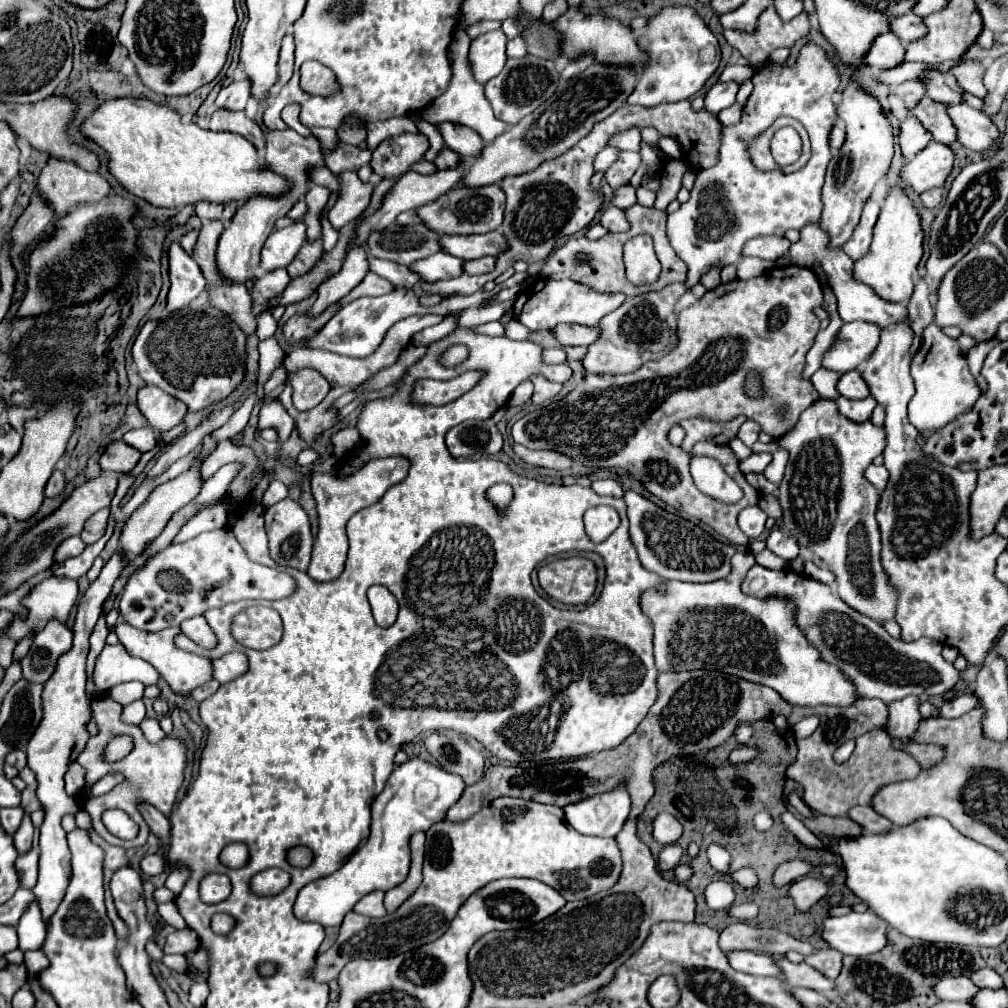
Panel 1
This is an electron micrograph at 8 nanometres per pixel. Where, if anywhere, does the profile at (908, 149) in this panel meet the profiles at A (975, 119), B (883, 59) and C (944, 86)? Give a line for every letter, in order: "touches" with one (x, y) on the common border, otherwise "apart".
A: apart
B: apart
C: apart

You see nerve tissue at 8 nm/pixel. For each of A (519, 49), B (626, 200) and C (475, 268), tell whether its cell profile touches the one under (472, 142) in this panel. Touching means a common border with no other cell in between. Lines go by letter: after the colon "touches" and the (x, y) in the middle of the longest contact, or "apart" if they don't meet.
A: apart
B: apart
C: apart

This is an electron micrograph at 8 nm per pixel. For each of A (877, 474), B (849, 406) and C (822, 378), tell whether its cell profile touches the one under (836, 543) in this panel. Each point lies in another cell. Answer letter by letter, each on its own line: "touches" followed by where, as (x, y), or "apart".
A: touches (868, 479)
B: touches (846, 417)
C: touches (827, 398)

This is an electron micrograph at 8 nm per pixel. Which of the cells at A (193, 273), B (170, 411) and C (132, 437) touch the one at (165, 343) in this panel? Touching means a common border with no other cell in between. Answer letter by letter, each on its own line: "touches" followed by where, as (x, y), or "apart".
A: touches (178, 309)
B: touches (169, 394)
C: apart

